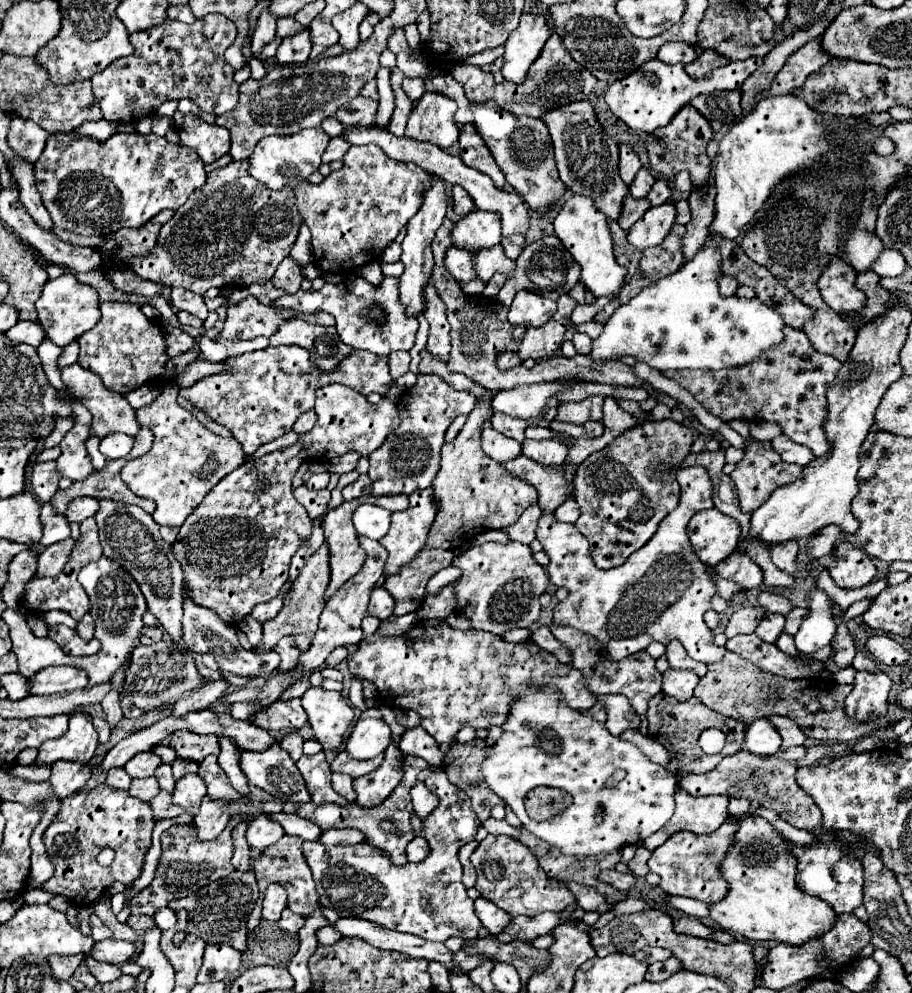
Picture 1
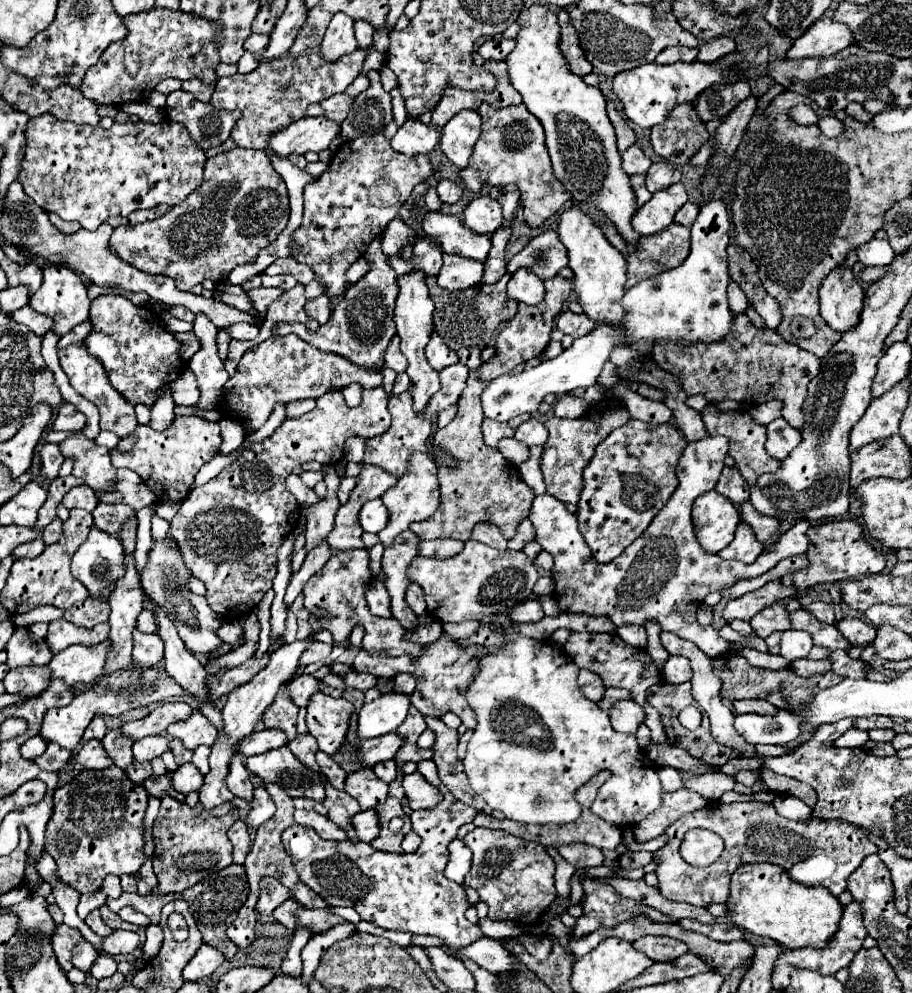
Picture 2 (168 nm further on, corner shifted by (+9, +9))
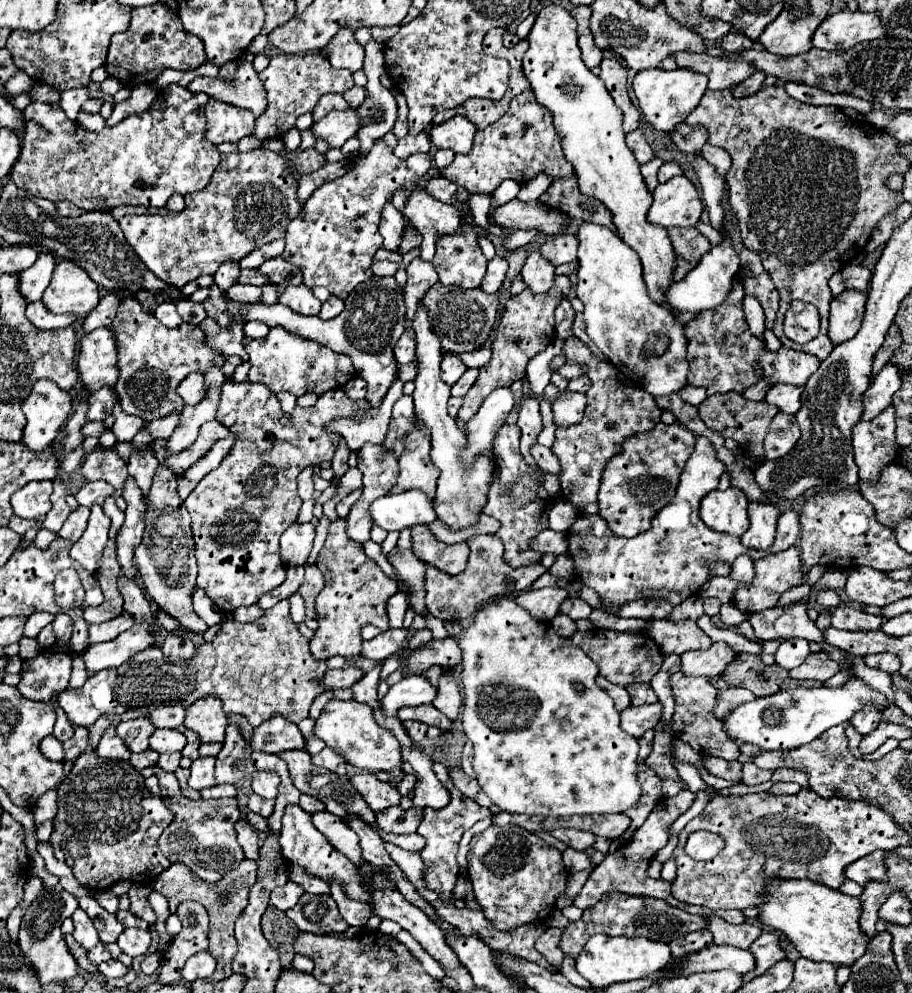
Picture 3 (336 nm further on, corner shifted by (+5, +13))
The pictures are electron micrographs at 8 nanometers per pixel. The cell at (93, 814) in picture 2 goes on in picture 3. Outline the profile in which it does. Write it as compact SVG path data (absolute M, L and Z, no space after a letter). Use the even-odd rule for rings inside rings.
M88 751L74 761L72 771L58 785L58 815L50 843L56 859L64 861L88 889L110 889L118 881L152 883L170 867L158 849L158 837L172 819L172 809L146 789L144 777L128 761L104 759Z

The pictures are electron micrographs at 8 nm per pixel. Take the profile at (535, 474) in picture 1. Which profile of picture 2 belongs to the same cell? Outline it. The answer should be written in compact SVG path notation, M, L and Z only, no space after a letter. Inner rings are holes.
M606 399L604 405L594 405L588 411L588 417L580 417L576 421L570 419L558 419L558 417L550 417L544 425L550 431L550 437L544 445L542 451L542 461L540 461L540 469L544 475L544 483L546 483L546 493L550 493L552 497L556 497L562 503L578 503L578 495L580 495L580 473L584 469L584 463L588 463L588 459L594 455L594 447L616 427L624 425L630 421L630 415L626 411L626 407L622 403L618 403L616 399Z

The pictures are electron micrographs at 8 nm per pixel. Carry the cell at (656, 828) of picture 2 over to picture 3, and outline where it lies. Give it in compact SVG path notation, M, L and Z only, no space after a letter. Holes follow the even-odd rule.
M680 791L678 795L674 797L662 797L654 811L648 815L648 819L644 821L642 827L636 829L634 837L628 841L628 843L619 847L614 853L608 853L604 857L604 861L590 873L586 885L582 887L582 891L576 895L574 899L574 905L580 907L580 909L588 909L592 905L598 903L598 899L604 895L604 893L610 893L610 891L618 891L618 893L628 893L628 895L644 895L644 897L656 897L656 899L664 899L666 903L672 903L676 907L682 907L686 909L688 913L698 913L698 915L708 916L718 915L718 917L724 917L728 919L730 923L746 923L746 917L741 910L719 910L712 911L708 907L692 907L692 905L684 905L680 901L676 901L672 897L671 883L663 879L650 879L647 875L648 863L656 857L658 849L662 849L666 843L668 843L668 833L670 833L670 827L672 823L682 815L686 813L694 803L694 795L690 791Z

